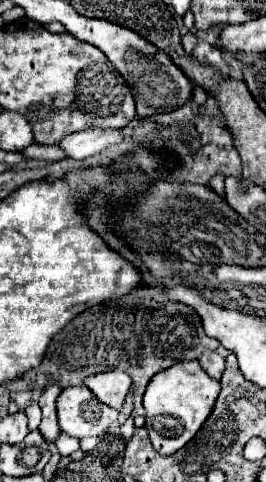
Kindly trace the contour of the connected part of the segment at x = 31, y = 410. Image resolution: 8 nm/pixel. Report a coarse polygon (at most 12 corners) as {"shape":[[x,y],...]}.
{"shape":[[30,400],[24,412],[30,430],[40,424],[40,406]]}

